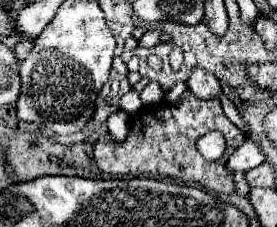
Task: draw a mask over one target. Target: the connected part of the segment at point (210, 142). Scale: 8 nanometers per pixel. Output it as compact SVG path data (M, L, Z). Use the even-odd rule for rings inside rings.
M212 132L212 136L206 134L199 138L196 147L206 160L216 161L223 155L226 143L221 133Z

